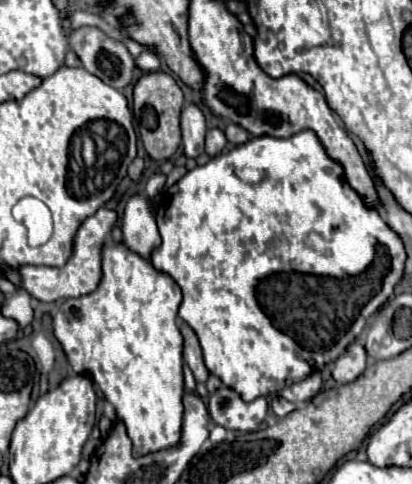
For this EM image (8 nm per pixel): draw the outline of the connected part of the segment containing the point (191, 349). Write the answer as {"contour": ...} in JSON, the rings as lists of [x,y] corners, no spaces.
{"contour":[[[178,321],[178,329],[180,329],[182,337],[184,337],[184,361],[186,361],[188,367],[192,369],[196,381],[198,381],[198,383],[204,383],[210,373],[208,373],[208,369],[206,369],[206,365],[204,365],[198,337],[196,337],[196,333],[192,331],[192,327],[188,327],[184,321]]]}

